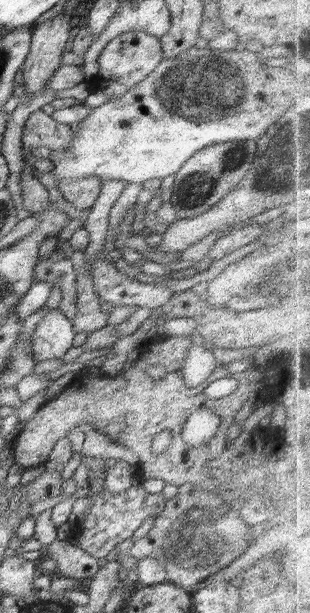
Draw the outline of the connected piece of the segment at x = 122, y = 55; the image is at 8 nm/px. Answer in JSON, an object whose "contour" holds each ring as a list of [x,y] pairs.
{"contour":[[[126,31],[112,39],[99,54],[99,71],[92,81],[92,92],[103,92],[109,100],[121,97],[141,83],[164,60],[160,38],[146,31]]]}

